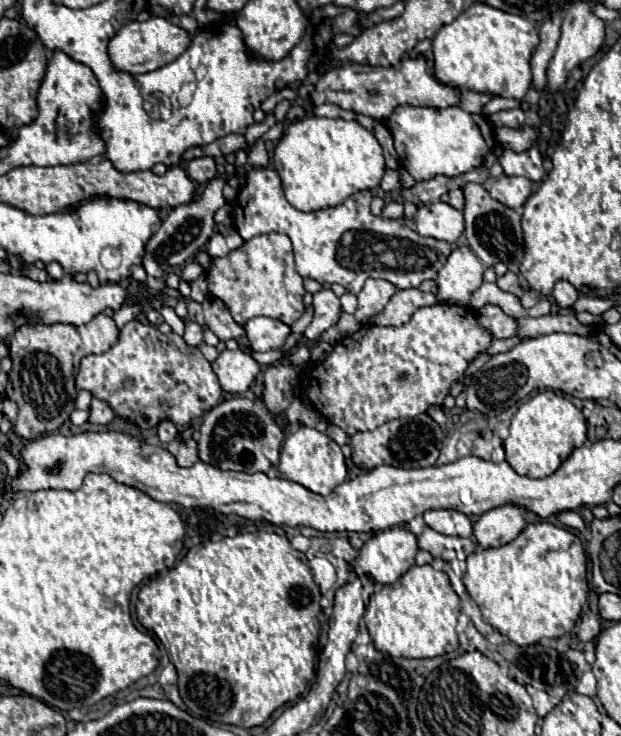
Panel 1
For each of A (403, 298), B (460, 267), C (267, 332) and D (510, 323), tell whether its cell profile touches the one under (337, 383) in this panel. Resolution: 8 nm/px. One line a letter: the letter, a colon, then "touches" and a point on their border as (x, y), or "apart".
A: touches (405, 322)
B: touches (453, 304)
C: apart
D: touches (484, 326)

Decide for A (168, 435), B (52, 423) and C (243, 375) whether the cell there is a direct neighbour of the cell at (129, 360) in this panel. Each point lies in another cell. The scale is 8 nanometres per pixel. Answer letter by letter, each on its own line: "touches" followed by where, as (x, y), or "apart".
A: touches (170, 420)
B: touches (91, 354)
C: touches (216, 377)

